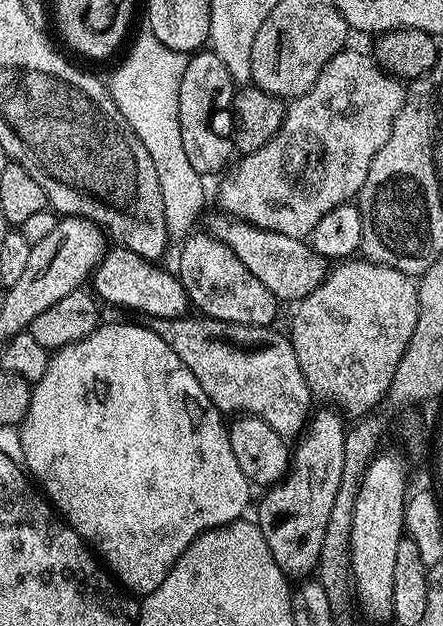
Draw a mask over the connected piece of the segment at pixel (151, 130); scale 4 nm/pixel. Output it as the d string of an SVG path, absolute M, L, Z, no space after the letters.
M142 33L137 44L130 49L129 56L114 69L113 76L107 79L109 96L113 98L119 113L123 113L127 125L131 125L139 141L147 145L151 161L155 161L155 173L159 177L159 189L163 193L165 230L172 238L174 235L177 241L184 240L196 228L193 227L196 223L198 226L202 214L201 207L197 204L199 176L195 169L191 169L187 153L183 153L177 120L182 66L182 52L167 49L167 45L160 43L155 36Z

